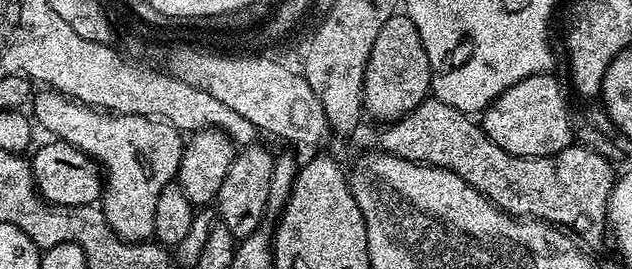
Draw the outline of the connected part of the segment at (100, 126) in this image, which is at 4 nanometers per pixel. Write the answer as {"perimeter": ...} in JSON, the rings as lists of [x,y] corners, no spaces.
{"perimeter":[[[49,88],[43,89],[43,94],[35,93],[32,98],[34,114],[32,118],[39,127],[47,130],[47,135],[56,136],[57,141],[67,142],[89,158],[99,163],[104,171],[104,185],[100,205],[108,224],[122,237],[125,242],[144,242],[154,238],[154,221],[156,220],[156,199],[165,186],[171,185],[177,179],[182,148],[183,135],[169,122],[142,118],[139,114],[116,114],[103,112],[93,106],[84,106],[81,102],[58,93]]]}

